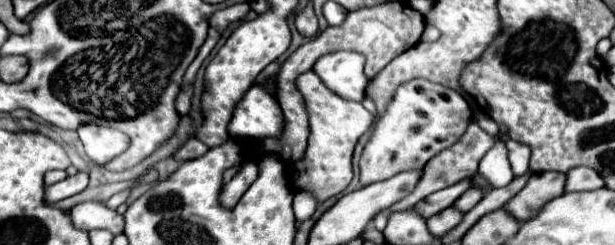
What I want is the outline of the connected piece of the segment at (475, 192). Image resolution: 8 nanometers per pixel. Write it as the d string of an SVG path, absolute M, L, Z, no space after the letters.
M470 187L456 203L454 203L454 207L458 207L458 209L462 209L464 213L468 213L482 197L484 197L484 189L480 189L480 187Z

